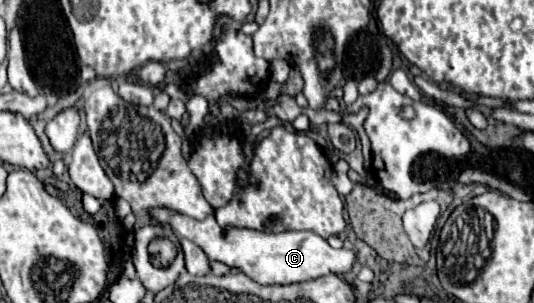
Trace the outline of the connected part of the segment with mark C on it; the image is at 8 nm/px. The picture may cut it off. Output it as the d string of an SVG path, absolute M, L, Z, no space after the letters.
M154 208L150 216L154 218L154 222L170 226L180 238L188 238L194 244L198 244L210 260L218 260L232 268L238 268L260 284L294 284L294 282L316 280L326 274L346 274L358 262L354 250L348 248L336 250L322 236L316 236L314 232L288 230L288 232L268 234L242 228L222 230L214 216L208 216L204 220L194 220L166 208Z

